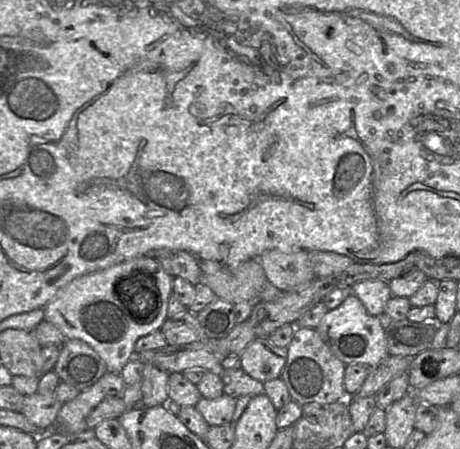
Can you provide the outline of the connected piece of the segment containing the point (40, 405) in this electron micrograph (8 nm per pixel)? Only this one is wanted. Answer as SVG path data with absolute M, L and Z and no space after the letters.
M35 393L24 396L22 415L39 431L50 429L62 407L55 396L45 396Z

